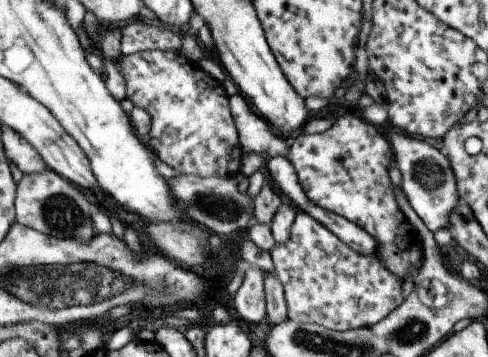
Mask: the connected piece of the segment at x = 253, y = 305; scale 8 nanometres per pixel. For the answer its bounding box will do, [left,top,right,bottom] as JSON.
[234,266,268,328]

